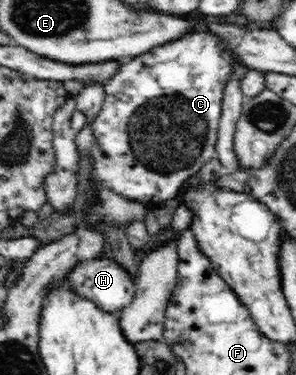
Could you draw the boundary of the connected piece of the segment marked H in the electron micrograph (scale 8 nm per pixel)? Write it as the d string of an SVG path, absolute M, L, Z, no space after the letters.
M110 255L96 257L94 260L80 261L68 274L66 281L77 299L92 302L104 314L117 314L129 306L135 297L135 279L131 277Z

